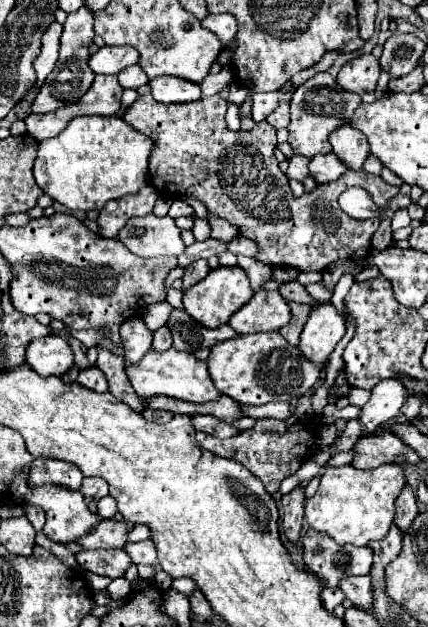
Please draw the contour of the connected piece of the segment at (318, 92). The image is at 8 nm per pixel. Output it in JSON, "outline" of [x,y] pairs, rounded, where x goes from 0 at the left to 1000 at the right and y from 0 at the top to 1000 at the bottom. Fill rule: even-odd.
{"outline":[[[738,116],[729,126],[720,126],[715,132],[706,132],[682,161],[678,161],[678,219],[673,228],[682,231],[692,247],[710,247],[710,250],[734,250],[743,244],[771,244],[771,212],[785,209],[790,203],[804,203],[818,196],[832,171],[846,164],[846,158],[827,148],[804,145],[790,129],[766,116]]]}

